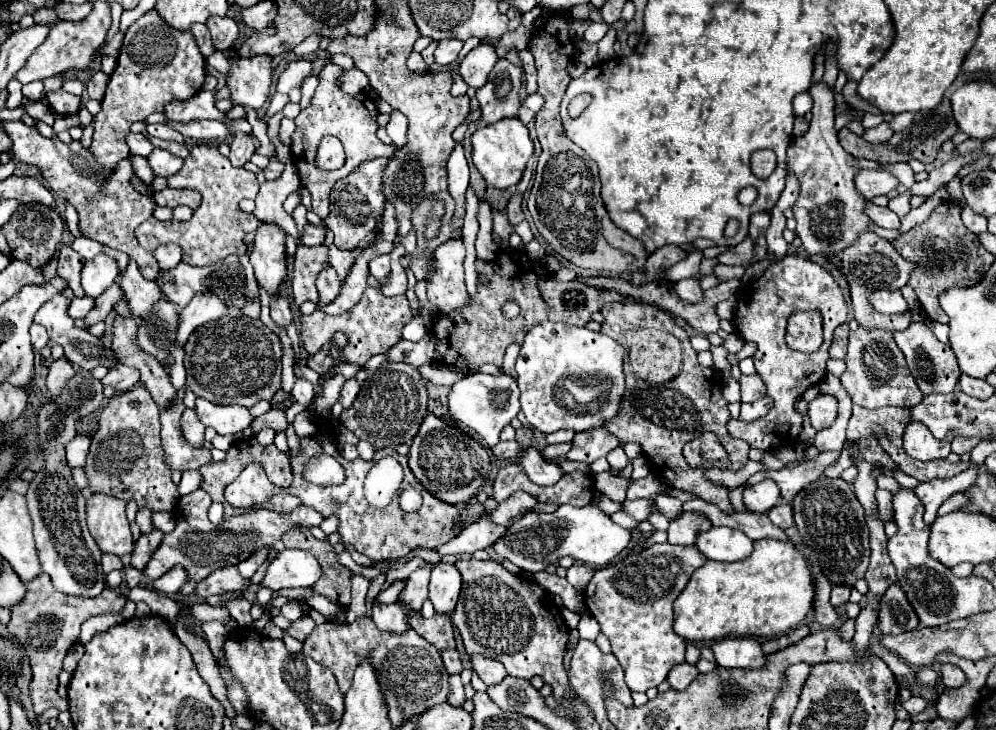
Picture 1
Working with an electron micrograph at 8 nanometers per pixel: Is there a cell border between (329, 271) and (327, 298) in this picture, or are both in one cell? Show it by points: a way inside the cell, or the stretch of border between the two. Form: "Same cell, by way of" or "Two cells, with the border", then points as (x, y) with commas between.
Same cell, by way of (332, 292)

